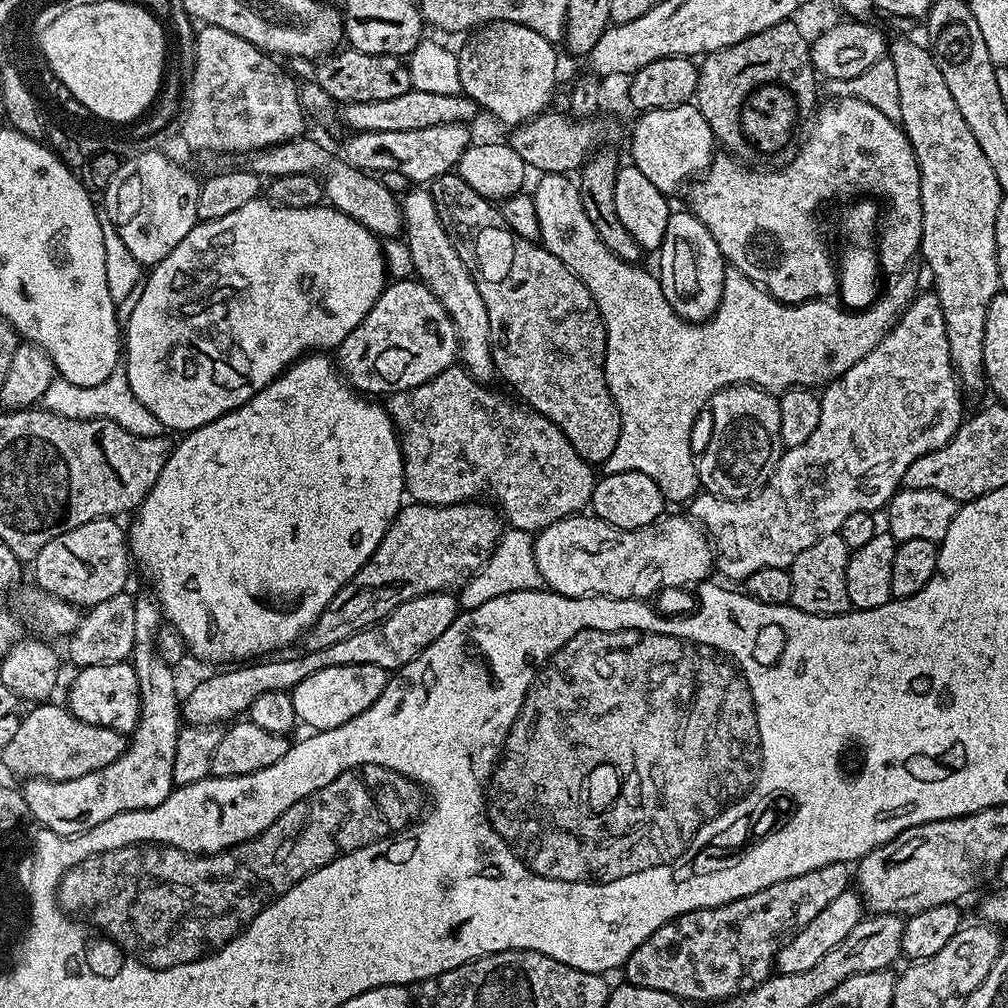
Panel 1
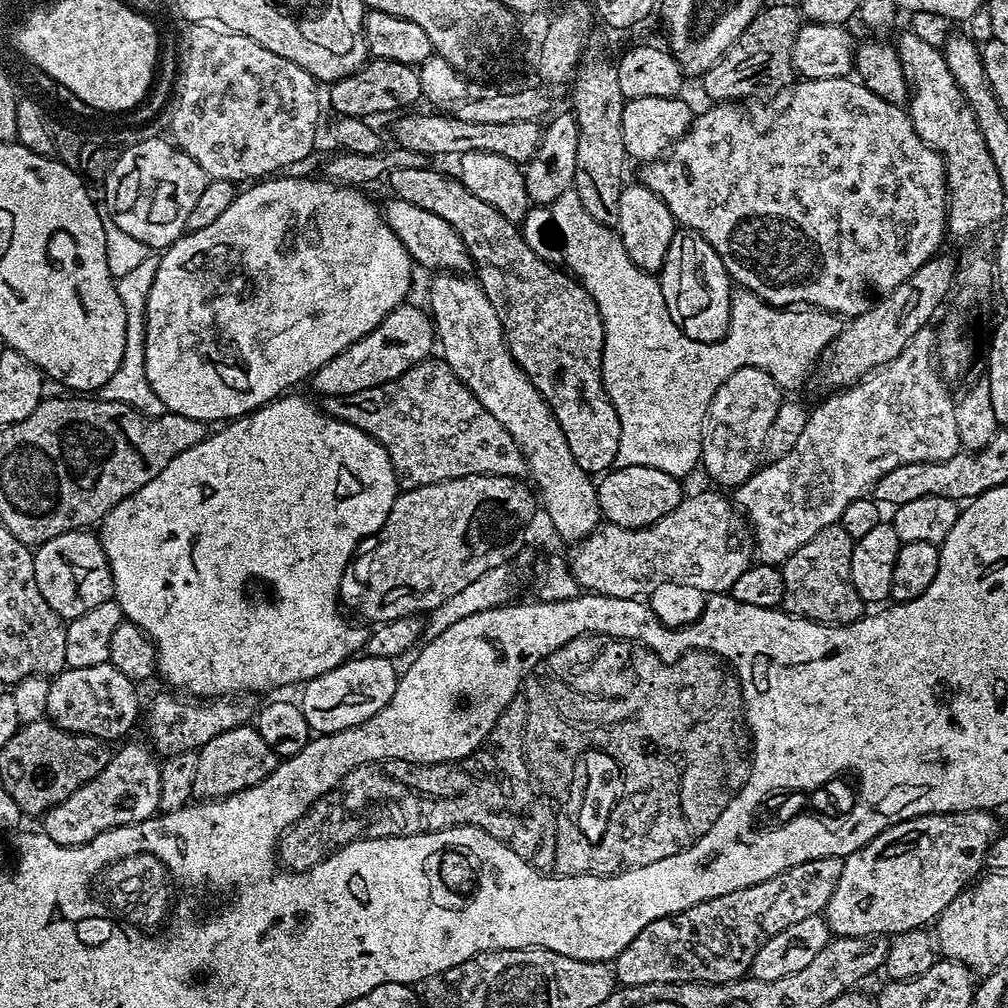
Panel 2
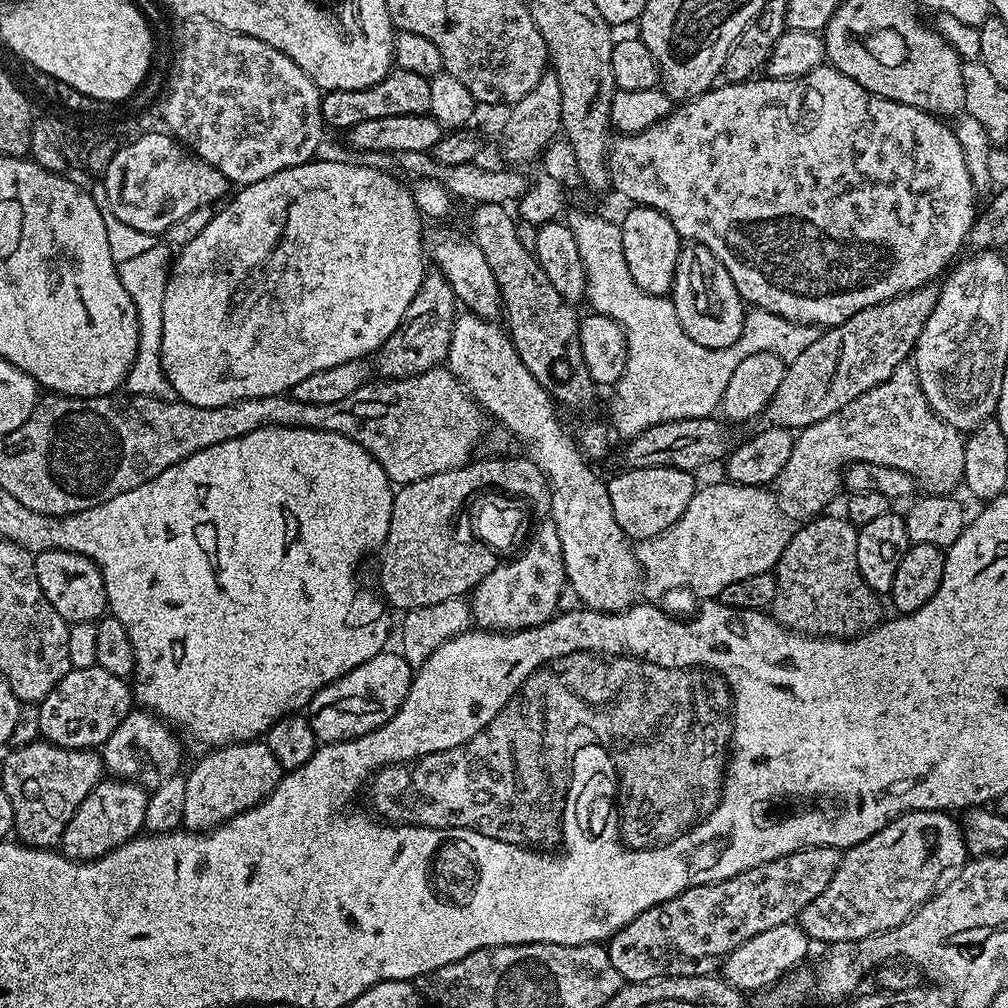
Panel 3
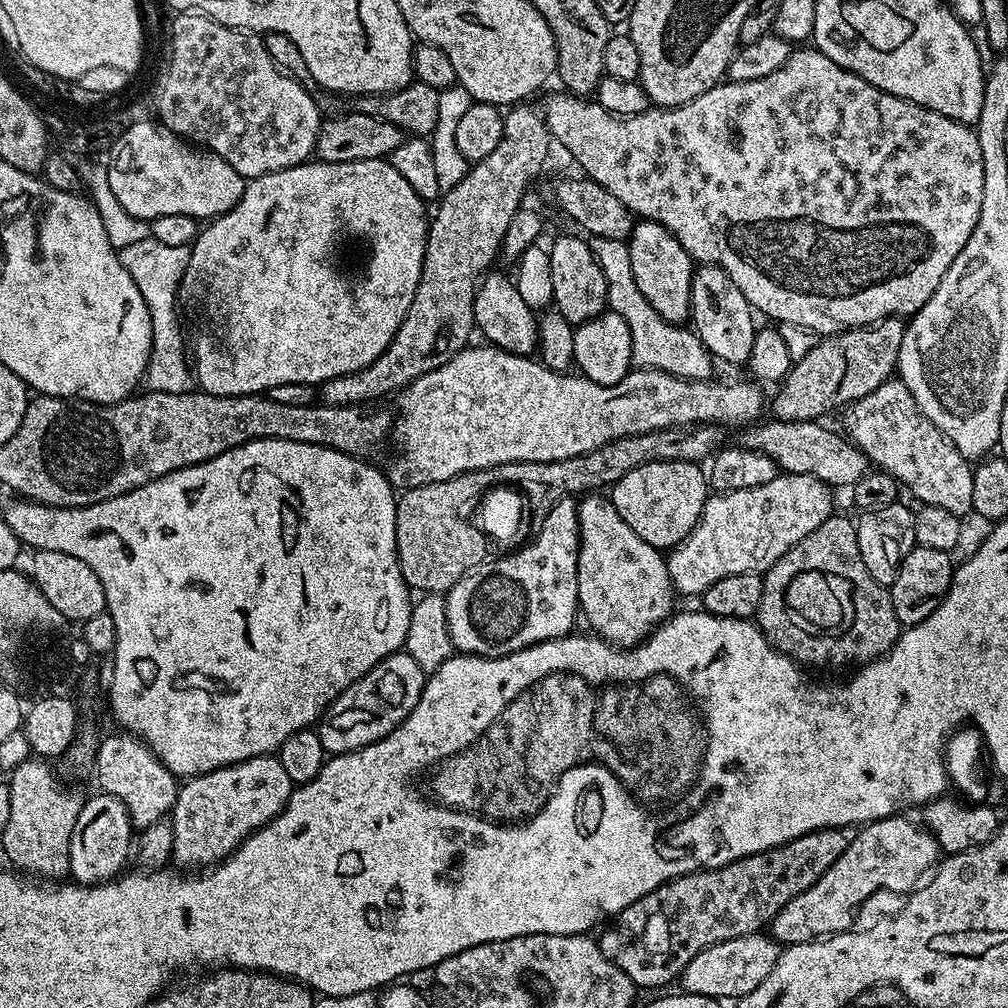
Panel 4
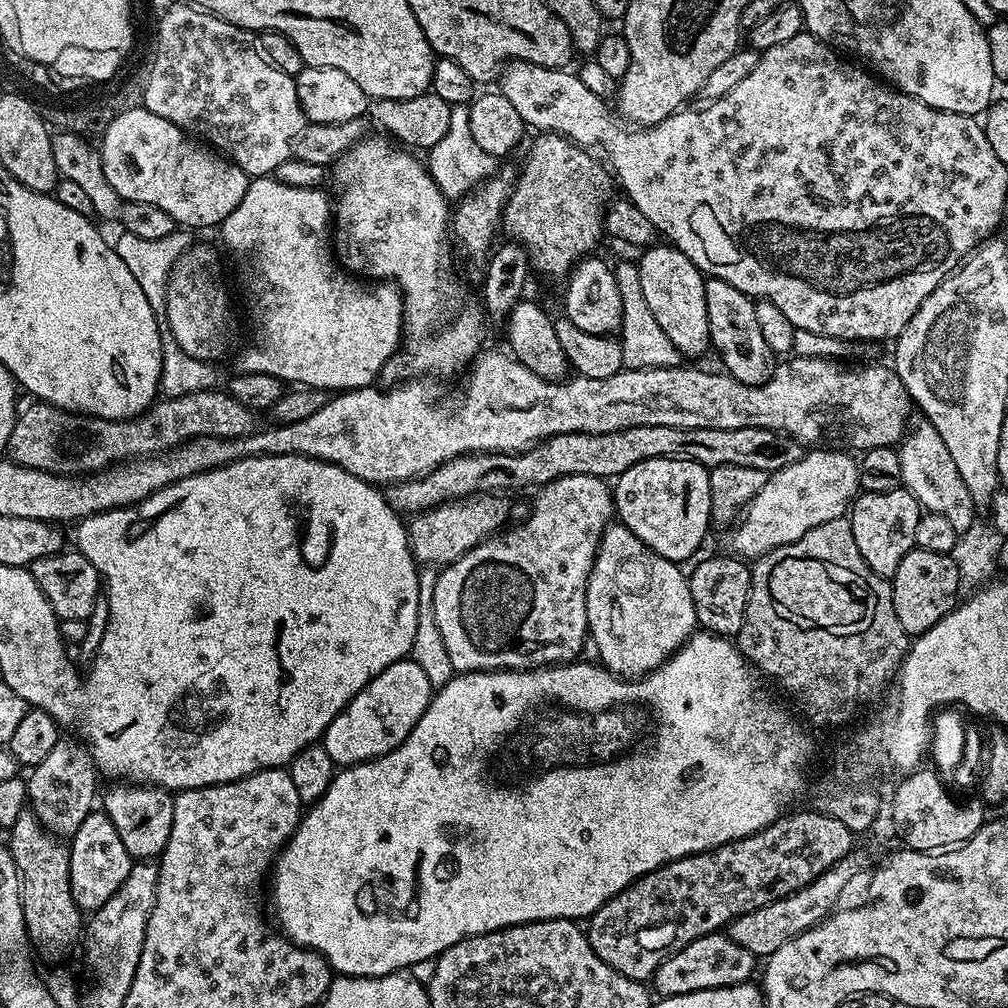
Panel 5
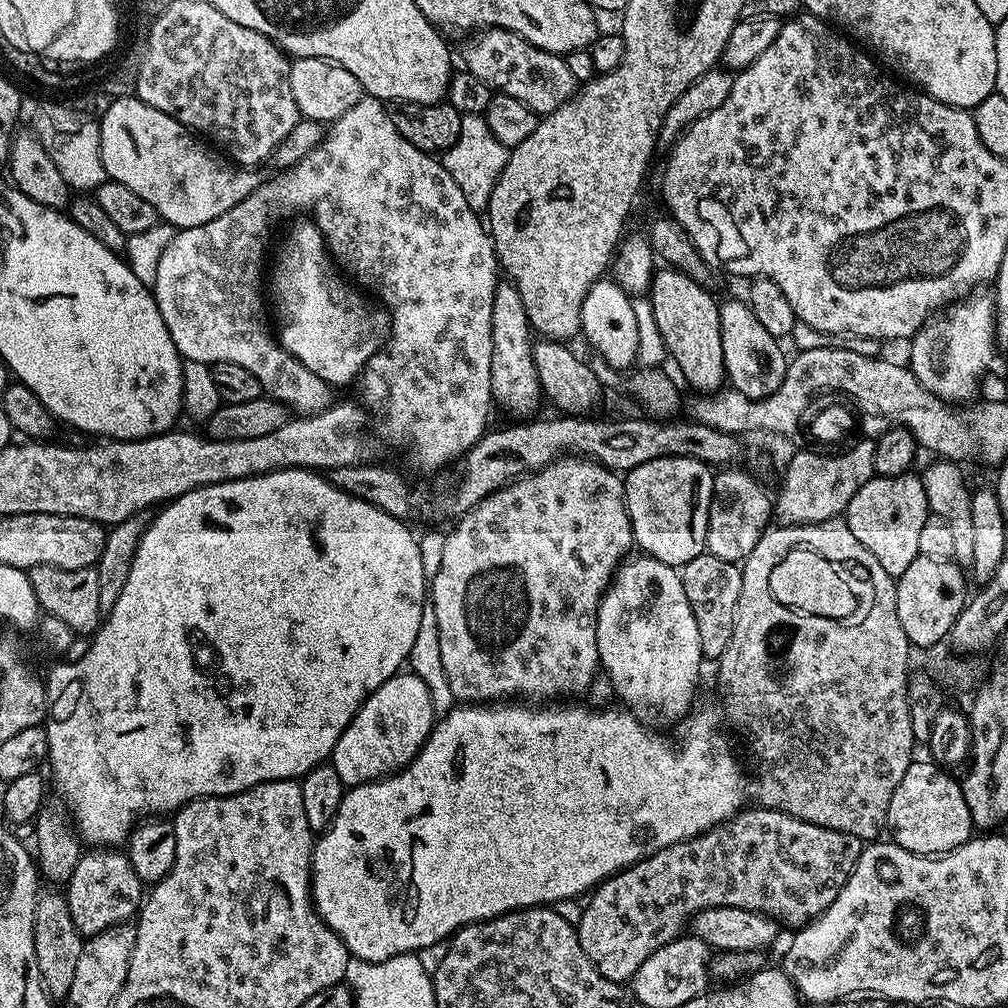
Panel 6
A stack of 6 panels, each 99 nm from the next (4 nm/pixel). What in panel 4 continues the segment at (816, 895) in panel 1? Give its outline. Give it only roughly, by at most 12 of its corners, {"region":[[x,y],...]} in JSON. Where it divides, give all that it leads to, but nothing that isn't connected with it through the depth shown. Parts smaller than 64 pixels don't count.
{"region":[[814,830],[667,880],[602,954],[637,989],[760,932],[849,841]]}

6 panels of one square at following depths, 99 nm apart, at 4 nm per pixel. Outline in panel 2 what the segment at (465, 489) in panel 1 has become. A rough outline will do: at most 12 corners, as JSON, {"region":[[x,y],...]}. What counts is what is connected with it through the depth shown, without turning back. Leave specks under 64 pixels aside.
{"region":[[443,358],[327,416],[388,452],[401,489],[525,475],[506,426]]}

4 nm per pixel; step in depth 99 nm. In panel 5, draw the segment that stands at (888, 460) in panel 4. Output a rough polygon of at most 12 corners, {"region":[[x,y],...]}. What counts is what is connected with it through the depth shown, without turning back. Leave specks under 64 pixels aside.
{"region":[[914,424],[898,445],[903,487],[956,533],[978,520],[934,426]]}

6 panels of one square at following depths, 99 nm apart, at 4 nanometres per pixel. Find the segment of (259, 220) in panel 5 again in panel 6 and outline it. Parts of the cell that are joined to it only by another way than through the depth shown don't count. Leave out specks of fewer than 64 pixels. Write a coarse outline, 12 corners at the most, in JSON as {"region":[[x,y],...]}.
{"region":[[311,218],[272,268],[279,342],[333,386],[387,337]]}

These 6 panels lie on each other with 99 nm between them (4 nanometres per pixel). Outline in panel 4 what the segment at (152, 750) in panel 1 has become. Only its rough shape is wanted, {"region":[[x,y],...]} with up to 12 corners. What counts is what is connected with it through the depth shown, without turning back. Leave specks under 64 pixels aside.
{"region":[[85,799],[70,838],[78,884],[117,879],[134,848],[126,806]]}

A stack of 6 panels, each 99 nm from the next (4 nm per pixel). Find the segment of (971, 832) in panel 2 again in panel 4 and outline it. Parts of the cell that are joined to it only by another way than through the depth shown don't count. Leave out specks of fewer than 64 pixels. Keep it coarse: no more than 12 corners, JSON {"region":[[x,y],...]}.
{"region":[[897,814],[863,825],[771,939],[837,936],[875,892],[911,893],[942,849]]}

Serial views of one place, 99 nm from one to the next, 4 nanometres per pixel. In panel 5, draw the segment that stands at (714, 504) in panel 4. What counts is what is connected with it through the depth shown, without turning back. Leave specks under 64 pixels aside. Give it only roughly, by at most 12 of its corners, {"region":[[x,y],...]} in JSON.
{"region":[[808,452],[771,473],[728,536],[752,562],[844,516],[857,457]]}

